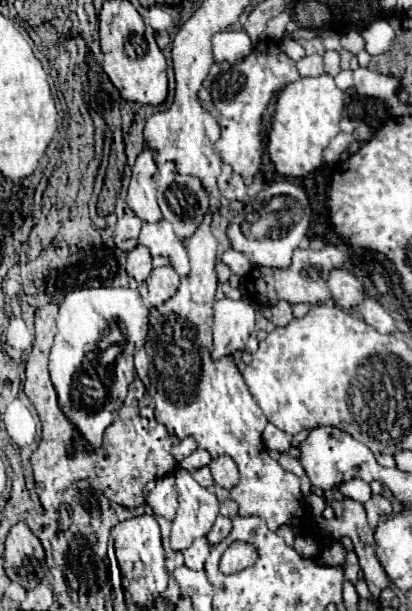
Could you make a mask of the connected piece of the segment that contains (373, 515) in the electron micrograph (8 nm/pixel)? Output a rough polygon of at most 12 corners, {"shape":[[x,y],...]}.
{"shape":[[374,494],[366,504],[368,524],[374,528],[382,512],[390,512],[390,500]]}

